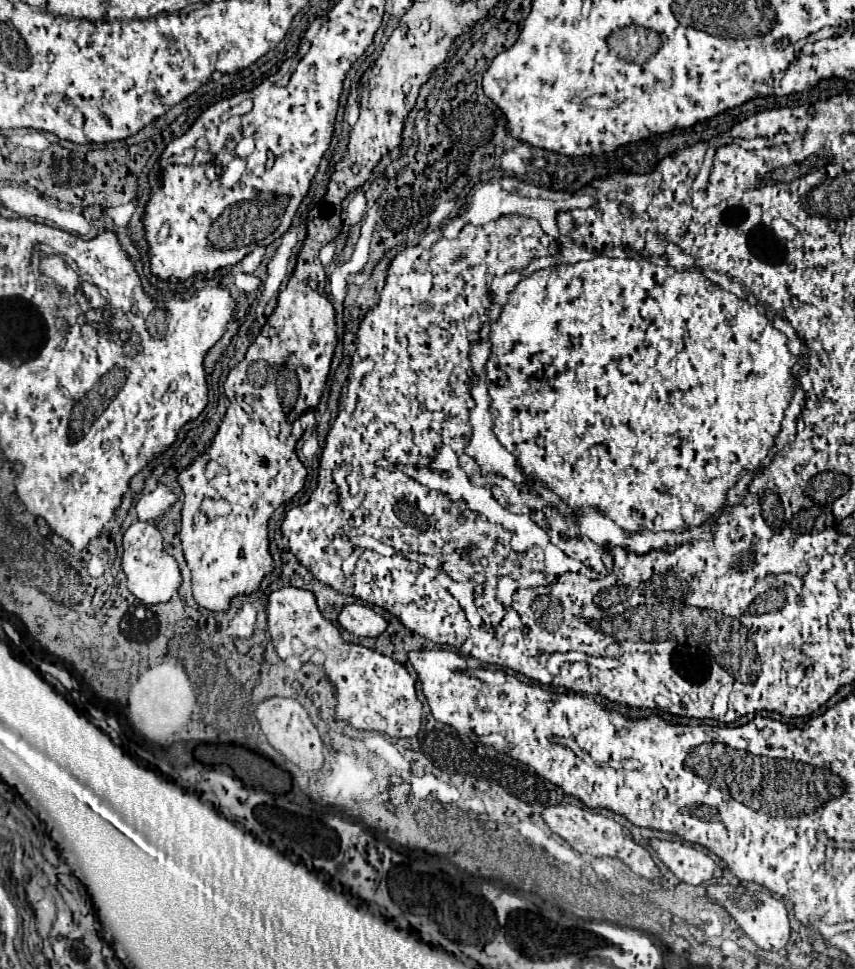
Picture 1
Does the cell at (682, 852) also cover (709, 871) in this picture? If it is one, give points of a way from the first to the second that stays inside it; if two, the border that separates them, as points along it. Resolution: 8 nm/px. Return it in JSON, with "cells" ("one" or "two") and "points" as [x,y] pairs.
{"cells":"one","points":[[697,857]]}

